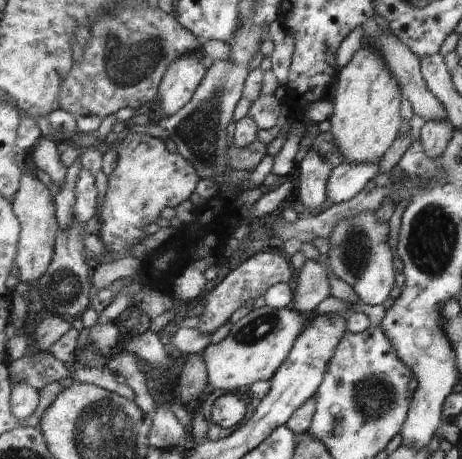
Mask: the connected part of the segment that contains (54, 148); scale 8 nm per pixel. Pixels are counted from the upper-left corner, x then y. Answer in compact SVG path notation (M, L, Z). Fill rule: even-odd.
M44 137L32 149L32 159L36 165L47 172L55 185L64 183L68 168L63 162L63 147L56 145L52 138Z

